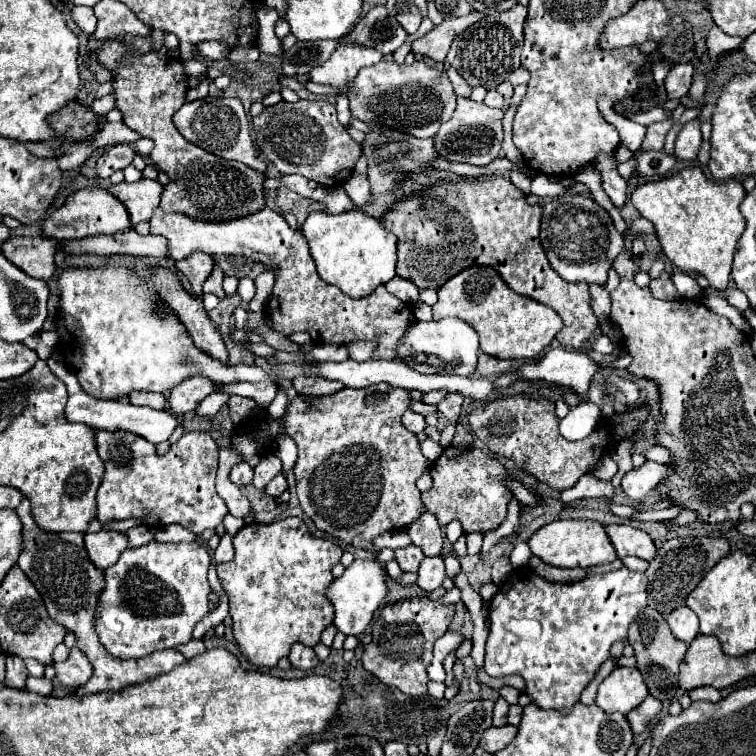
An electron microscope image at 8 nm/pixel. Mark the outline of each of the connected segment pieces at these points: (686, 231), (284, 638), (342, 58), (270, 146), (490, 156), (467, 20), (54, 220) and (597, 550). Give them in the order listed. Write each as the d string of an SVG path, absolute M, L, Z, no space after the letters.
M686 167L660 181L638 185L630 199L638 213L654 223L662 251L680 271L700 273L710 281L712 289L726 289L736 241L746 223L738 211L744 195L738 179L710 181L700 167Z
M286 517L272 521L268 525L244 525L240 533L234 537L234 549L234 559L226 565L216 565L216 569L222 589L230 599L234 639L238 641L242 655L254 665L274 667L280 657L288 655L292 643L298 641L308 647L314 647L320 641L320 633L324 631L324 627L330 625L334 619L334 605L326 597L326 589L334 581L332 567L340 561L344 553L342 547L328 539L314 537L300 517Z
M342 45L336 53L322 65L310 73L314 83L334 85L348 91L348 83L358 75L362 67L374 65L382 59L382 53L374 49L364 49L360 45Z
M280 101L276 105L264 107L264 111L260 115L254 117L254 129L256 129L256 143L258 149L274 163L274 167L280 173L296 173L302 175L310 181L316 181L318 185L326 187L326 189L334 189L334 187L342 187L346 177L352 175L356 161L362 155L360 143L352 141L344 129L344 125L338 121L336 117L336 107L328 101L296 101L296 103L286 103Z
M458 97L458 107L454 117L440 127L440 133L434 137L438 153L448 161L488 165L500 153L502 145L502 109L492 109L484 103L474 103L472 99Z
M472 11L466 17L444 19L428 35L424 35L412 43L412 53L420 53L432 61L444 61L454 37L482 19L484 19L484 13L478 13L478 11Z
M82 189L76 191L66 199L66 203L52 213L42 225L42 233L52 239L84 239L84 237L96 237L96 235L114 235L118 231L132 229L130 213L124 209L124 205L112 197L110 191L104 189Z
M556 519L542 529L538 529L530 539L528 545L536 557L540 557L544 563L564 569L576 569L576 567L594 567L594 565L606 565L614 563L616 549L612 549L612 541L606 535L604 525L598 521L582 521L582 519Z

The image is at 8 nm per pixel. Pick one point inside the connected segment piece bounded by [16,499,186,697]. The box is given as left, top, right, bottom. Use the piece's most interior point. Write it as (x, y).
(57, 563)

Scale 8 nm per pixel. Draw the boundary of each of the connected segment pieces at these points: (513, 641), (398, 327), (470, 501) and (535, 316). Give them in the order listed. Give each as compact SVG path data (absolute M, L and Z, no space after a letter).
M628 569L586 577L576 583L554 583L534 571L514 573L504 585L500 585L498 593L490 601L490 635L484 659L486 673L490 677L520 675L526 681L528 695L542 709L560 709L578 703L582 689L594 677L598 667L610 657L610 647L618 641L628 641L630 623L646 607L646 589L646 575Z
M156 209L152 219L150 219L150 233L152 235L162 235L168 239L170 243L170 257L180 261L186 259L188 255L192 255L194 251L202 251L210 257L244 257L256 263L262 263L264 267L274 271L274 289L272 289L272 301L268 301L268 317L272 321L272 331L288 337L292 333L298 331L306 331L312 333L312 341L318 345L330 343L330 345L348 345L348 343L356 343L356 341L378 341L372 359L392 359L398 361L398 347L400 339L406 335L406 331L416 323L414 311L410 303L400 301L398 297L394 297L392 293L386 291L384 285L380 285L372 295L364 297L364 299L352 299L348 295L344 295L338 287L328 285L326 281L320 279L320 275L316 273L314 261L310 257L310 249L308 249L308 241L300 231L294 231L284 217L278 211L272 209L262 209L260 213L254 213L252 217L244 217L240 221L226 221L226 223L208 223L208 221L192 221L190 217L178 215L178 213L164 213L162 209Z
M448 447L432 463L430 475L434 479L434 485L430 491L422 493L422 503L432 515L436 515L442 527L448 525L452 519L458 519L466 533L486 533L498 529L506 519L506 505L512 499L512 493L510 489L506 489L504 479L508 479L510 475L500 461L486 455L482 449Z
M472 265L450 277L438 289L438 303L432 307L434 321L446 317L464 319L480 337L480 351L500 359L532 359L546 351L556 333L562 329L560 315L550 307L516 295L500 277L500 273L486 265Z

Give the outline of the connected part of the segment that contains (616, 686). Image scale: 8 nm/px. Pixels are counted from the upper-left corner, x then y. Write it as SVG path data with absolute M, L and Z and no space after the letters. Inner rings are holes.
M616 667L598 687L596 705L604 713L628 713L642 703L648 689L636 667Z

